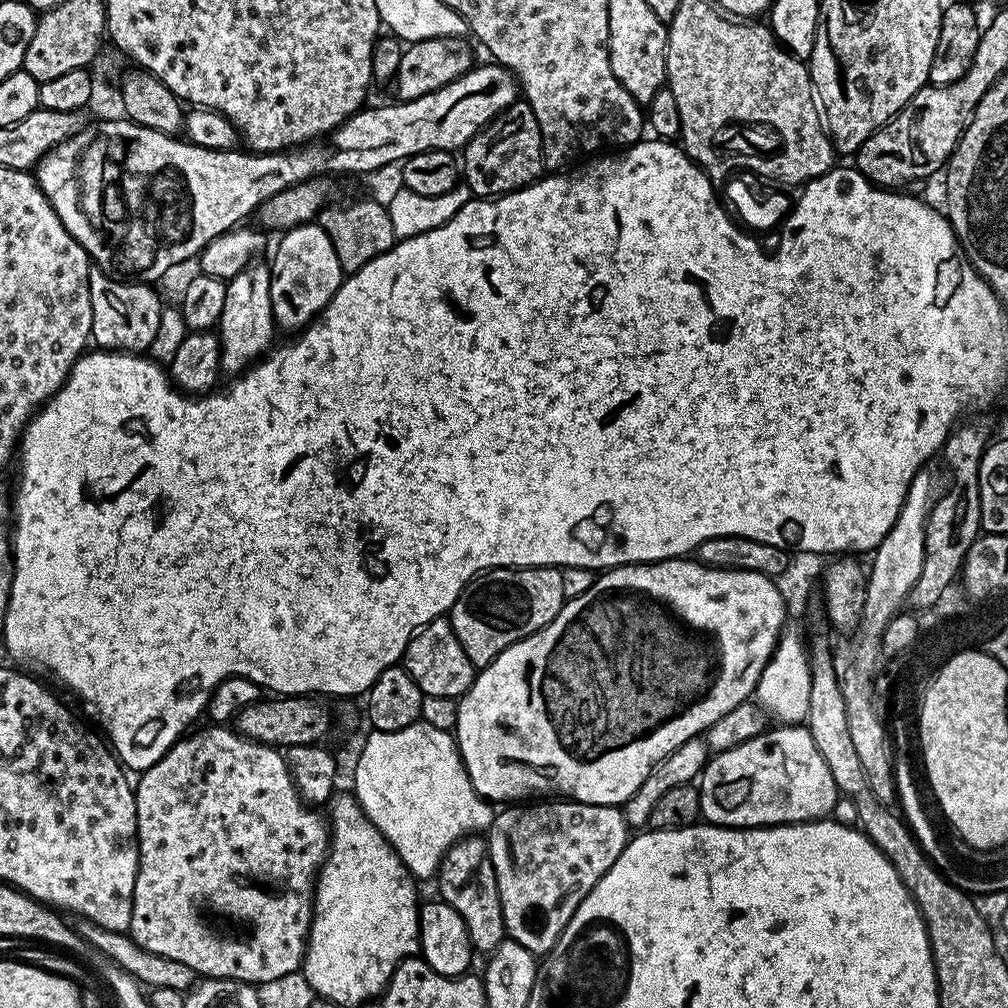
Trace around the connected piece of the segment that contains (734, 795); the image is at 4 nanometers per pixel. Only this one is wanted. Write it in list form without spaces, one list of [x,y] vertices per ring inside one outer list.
[[[772,726],[761,736],[750,738],[750,742],[742,742],[742,746],[734,746],[734,750],[717,752],[709,759],[708,765],[698,777],[700,790],[700,815],[709,824],[721,824],[724,828],[762,828],[774,824],[804,824],[807,820],[822,820],[831,813],[836,804],[838,793],[834,786],[834,778],[830,778],[830,766],[826,766],[826,758],[818,754],[818,746],[814,746],[814,738],[804,726]]]

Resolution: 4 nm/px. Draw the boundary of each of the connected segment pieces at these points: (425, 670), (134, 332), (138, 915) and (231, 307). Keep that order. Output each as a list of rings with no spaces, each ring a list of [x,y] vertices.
[[[451,619],[432,620],[419,632],[415,632],[404,651],[402,666],[418,682],[425,697],[453,696],[459,698],[476,679],[477,669],[472,667],[470,658],[466,658],[466,650],[462,650],[462,642],[458,642],[458,634],[454,634]]]
[[[89,267],[90,306],[92,307],[92,340],[100,350],[147,353],[158,331],[162,309],[160,296],[148,282],[113,278],[102,268]]]
[[[228,726],[208,727],[212,728],[204,728],[201,732],[193,731],[191,734],[185,735],[183,738],[177,740],[176,745],[165,756],[158,758],[158,762],[154,762],[154,766],[150,766],[144,772],[139,773],[138,779],[135,781],[138,874],[134,878],[134,910],[130,918],[128,932],[132,940],[138,942],[138,946],[142,946],[154,954],[162,954],[162,958],[174,958],[178,962],[186,962],[186,966],[190,966],[190,970],[194,970],[197,977],[211,978],[214,980],[240,980],[244,984],[259,986],[266,982],[271,982],[276,978],[282,978],[283,975],[288,975],[291,972],[301,971],[304,963],[304,949],[308,946],[308,925],[312,923],[312,914],[314,911],[314,877],[319,873],[320,866],[323,864],[325,856],[328,855],[330,828],[326,823],[325,817],[323,820],[316,813],[319,811],[315,807],[309,806],[305,801],[301,800],[300,791],[296,788],[296,784],[292,780],[292,775],[288,769],[288,761],[285,753],[279,747],[273,747],[271,744],[260,744],[258,741],[251,740],[249,737],[241,736],[238,731]]]
[[[261,262],[246,266],[224,286],[222,314],[218,321],[220,366],[225,373],[239,374],[255,365],[273,347],[272,331],[278,328],[278,316],[272,313],[272,272]]]

